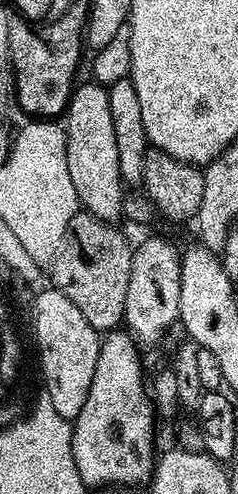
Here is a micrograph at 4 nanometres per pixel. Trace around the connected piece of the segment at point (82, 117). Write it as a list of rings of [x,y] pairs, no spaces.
[[[79,84],[75,88],[64,114],[68,170],[79,206],[102,221],[114,223],[119,220],[118,216],[123,216],[128,193],[120,175],[116,131],[112,127],[112,110],[108,108],[107,86],[89,84]]]

